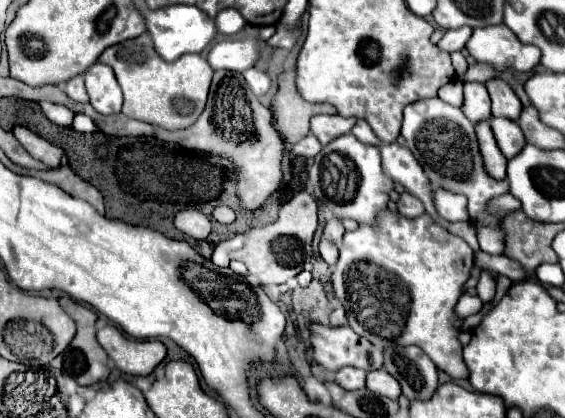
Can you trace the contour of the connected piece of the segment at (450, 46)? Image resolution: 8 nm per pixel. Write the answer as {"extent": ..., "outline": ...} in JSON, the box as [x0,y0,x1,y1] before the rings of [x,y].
{"extent":[439,26,473,52],"outline":[[[463,26],[459,30],[447,30],[445,36],[439,42],[439,48],[447,50],[447,52],[463,50],[465,44],[467,44],[467,40],[471,38],[471,34],[473,34],[473,28],[467,28],[467,26]]]}

